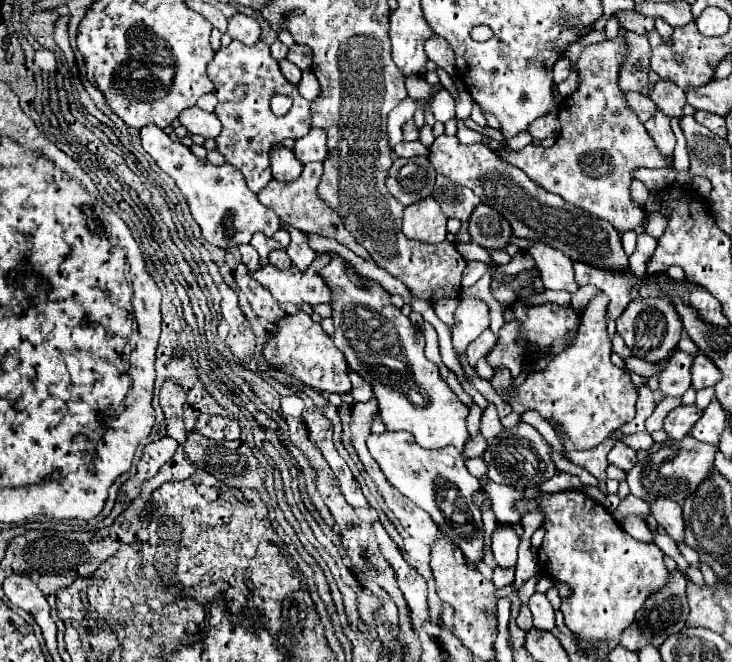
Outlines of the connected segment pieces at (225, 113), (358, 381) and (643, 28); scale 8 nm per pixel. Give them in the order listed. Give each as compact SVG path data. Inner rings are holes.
M233 40L229 46L223 46L209 62L207 74L215 84L213 94L217 96L213 114L223 124L221 134L215 138L217 152L221 152L229 164L243 172L249 190L259 192L271 180L269 150L273 144L279 144L285 138L297 140L309 132L311 102L305 100L291 82L287 82L279 70L277 60L269 52L269 46L261 40L253 46L245 46L237 40ZM273 94L285 94L293 100L293 108L283 118L277 118L269 110L269 100Z
M351 372L349 378L351 378L351 384L353 384L351 396L353 396L357 402L365 402L365 400L371 400L371 398L373 398L373 388L369 386L367 380L363 380L357 372Z
M617 12L619 22L625 30L631 30L639 36L647 36L649 32L655 30L655 18L653 16L643 16L639 12Z

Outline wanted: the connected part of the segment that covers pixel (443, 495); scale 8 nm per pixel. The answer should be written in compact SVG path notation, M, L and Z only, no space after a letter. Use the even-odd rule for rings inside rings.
M383 432L371 434L367 438L367 446L371 456L381 466L385 478L413 504L431 514L433 522L449 536L449 540L463 552L469 566L475 566L483 560L483 520L481 510L473 502L473 496L481 490L481 484L475 476L465 468L465 458L453 448L445 446L439 450L425 450L417 446L411 432ZM453 514L463 516L461 520L453 520Z

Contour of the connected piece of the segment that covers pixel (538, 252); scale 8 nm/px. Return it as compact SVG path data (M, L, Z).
M535 242L529 248L529 252L537 262L537 270L545 288L567 290L569 294L573 294L579 288L573 278L573 260L561 250L553 250L543 242Z

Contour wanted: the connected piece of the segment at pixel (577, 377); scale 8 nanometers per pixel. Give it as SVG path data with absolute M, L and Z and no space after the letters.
M597 294L597 296L593 296L589 300L589 304L585 306L585 310L581 314L581 326L579 326L577 340L573 342L573 346L563 350L563 354L555 356L547 364L545 370L531 372L523 384L515 386L509 368L499 366L499 368L495 368L494 377L490 380L495 390L507 392L509 395L507 404L513 408L513 412L521 414L525 410L537 410L545 420L557 420L557 424L561 424L563 430L565 430L565 438L561 438L565 450L589 450L589 448L595 448L605 438L609 438L609 434L613 430L621 428L623 424L627 424L635 416L637 388L633 386L631 376L625 370L617 368L611 362L611 358L609 358L611 356L611 336L607 334L607 324L605 324L607 304L609 304L609 298L605 298L605 294Z

